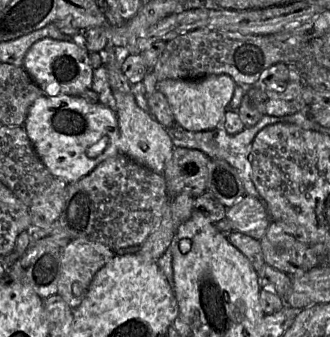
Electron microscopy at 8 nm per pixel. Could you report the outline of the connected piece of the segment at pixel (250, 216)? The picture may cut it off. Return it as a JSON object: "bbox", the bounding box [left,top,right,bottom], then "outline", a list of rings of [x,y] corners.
{"bbox":[225,195,272,240],"outline":[[[245,195],[230,208],[225,216],[232,224],[232,230],[261,240],[272,222],[266,206],[257,198]]]}

